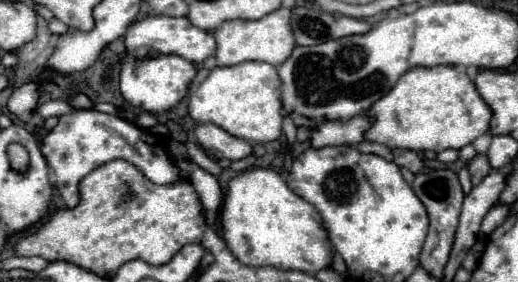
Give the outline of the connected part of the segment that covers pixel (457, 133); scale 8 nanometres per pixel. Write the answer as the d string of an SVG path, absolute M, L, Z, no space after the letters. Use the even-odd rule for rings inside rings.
M456 66L408 70L366 114L374 120L366 132L366 140L380 142L392 150L406 148L414 152L442 152L446 148L460 150L486 134L492 118L492 110L478 94L474 80L466 72L456 70Z

